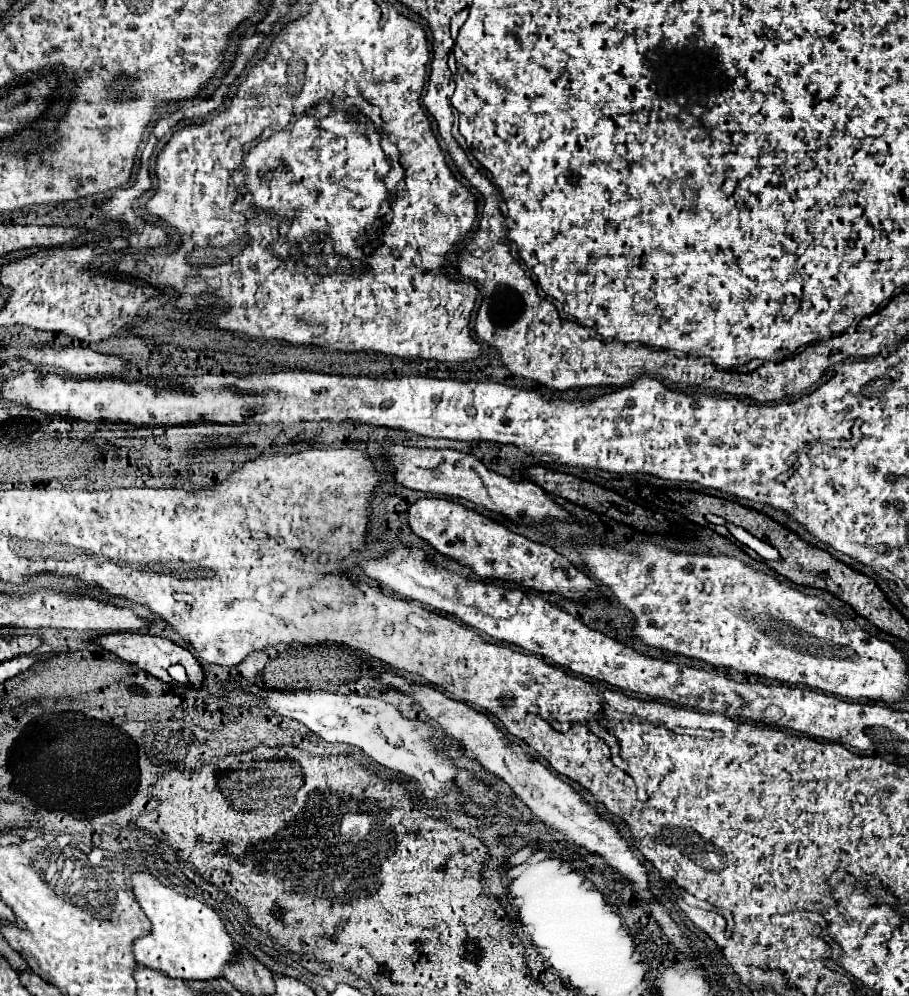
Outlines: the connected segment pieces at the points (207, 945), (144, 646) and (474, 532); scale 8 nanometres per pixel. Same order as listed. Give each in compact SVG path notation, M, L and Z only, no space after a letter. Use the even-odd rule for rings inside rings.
M133 871L131 889L139 907L151 921L151 933L133 941L133 955L139 965L163 971L179 979L215 979L223 975L223 965L235 959L237 947L225 931L219 915L195 897L187 897L163 885L151 871Z
M109 633L109 635L101 635L101 637L97 639L97 645L103 647L103 649L107 649L107 651L117 653L123 661L135 663L135 665L141 667L143 671L147 671L147 673L151 673L151 675L155 675L155 677L167 681L167 683L173 683L173 679L171 679L171 675L169 675L167 669L169 669L171 665L175 665L175 663L181 663L181 665L185 667L187 677L189 677L189 681L191 681L195 687L199 687L199 685L205 683L205 669L203 669L203 665L193 657L193 653L187 651L187 649L183 649L181 645L177 645L177 643L169 641L169 639L165 639L165 637L143 635L143 633Z
M421 497L409 507L407 515L409 527L415 535L429 541L443 555L449 555L459 563L469 565L483 579L507 579L535 591L557 591L575 601L583 599L587 591L597 589L589 575L579 571L551 547L517 535L509 531L503 523L489 519L473 509L467 509L459 501Z

